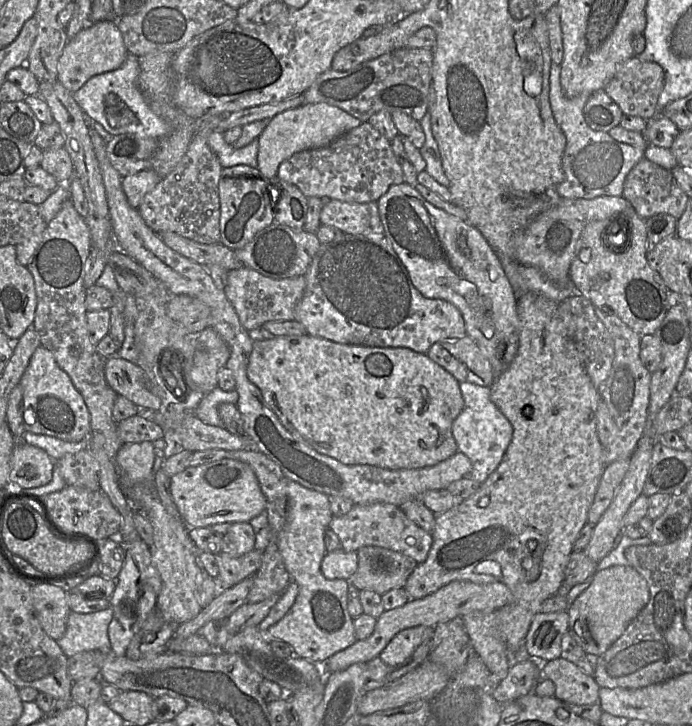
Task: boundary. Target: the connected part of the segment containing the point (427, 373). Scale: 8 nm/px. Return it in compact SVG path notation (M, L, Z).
M309 334L284 335L256 341L246 372L295 438L343 464L419 469L436 465L458 451L452 424L464 407L459 382L426 354L406 347L342 344Z

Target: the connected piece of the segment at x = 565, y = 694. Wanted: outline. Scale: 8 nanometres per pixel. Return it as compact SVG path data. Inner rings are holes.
M559 657L542 662L541 674L542 678L550 679L554 683L554 697L565 704L599 704L600 686L593 676L585 674L571 661Z

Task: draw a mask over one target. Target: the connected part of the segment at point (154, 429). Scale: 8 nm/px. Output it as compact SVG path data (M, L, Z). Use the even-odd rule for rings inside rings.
M136 414L117 423L122 444L157 441L164 437L162 427L143 414Z

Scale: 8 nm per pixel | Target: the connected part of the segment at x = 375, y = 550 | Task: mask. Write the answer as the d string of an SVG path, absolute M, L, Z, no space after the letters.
M377 546L359 549L358 568L349 580L359 590L384 595L392 589L404 588L406 581L419 565L402 553Z

